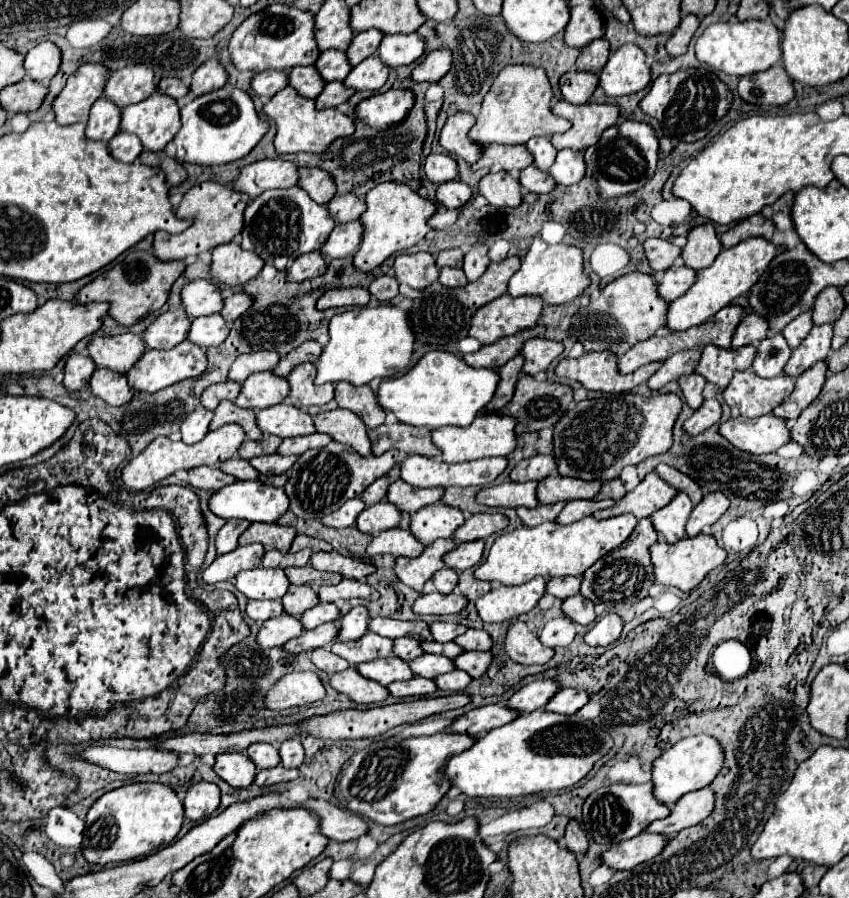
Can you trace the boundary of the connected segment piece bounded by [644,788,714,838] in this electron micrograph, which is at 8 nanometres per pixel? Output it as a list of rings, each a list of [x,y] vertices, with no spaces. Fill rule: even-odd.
[[[702,788],[696,792],[684,794],[670,810],[670,816],[664,820],[654,820],[644,832],[650,834],[664,834],[674,838],[680,830],[690,828],[704,820],[714,808],[714,792],[710,788]]]

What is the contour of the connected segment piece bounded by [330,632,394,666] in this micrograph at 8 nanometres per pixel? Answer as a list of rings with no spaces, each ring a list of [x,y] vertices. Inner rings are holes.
[[[374,632],[364,634],[354,642],[334,642],[330,650],[342,658],[346,658],[352,666],[370,662],[376,658],[388,658],[394,654],[394,642],[390,638],[382,638]]]

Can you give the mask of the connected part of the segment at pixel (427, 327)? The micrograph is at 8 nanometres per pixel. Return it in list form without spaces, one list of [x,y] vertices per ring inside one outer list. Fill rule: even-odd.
[[[510,256],[504,258],[500,262],[492,262],[488,266],[488,270],[476,280],[466,284],[464,288],[446,288],[440,282],[434,282],[432,286],[428,286],[424,290],[424,294],[420,294],[414,300],[414,306],[410,310],[410,318],[412,318],[412,328],[416,334],[418,342],[426,342],[432,348],[450,348],[454,342],[462,340],[468,334],[470,328],[470,318],[472,314],[492,302],[494,298],[502,296],[508,288],[508,280],[510,276],[520,268],[520,258],[518,256]]]

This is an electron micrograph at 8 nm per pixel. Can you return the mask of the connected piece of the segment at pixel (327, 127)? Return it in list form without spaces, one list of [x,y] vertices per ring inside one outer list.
[[[286,86],[284,90],[276,92],[270,98],[270,102],[264,106],[264,114],[268,116],[268,120],[272,120],[276,124],[274,148],[278,154],[294,154],[294,152],[322,154],[336,138],[346,138],[354,132],[352,118],[338,112],[336,108],[316,110],[314,100],[306,100],[306,98],[298,96],[292,86]]]

